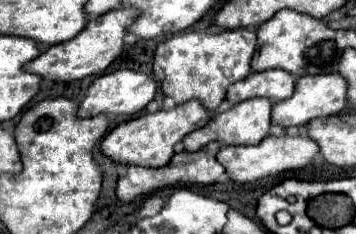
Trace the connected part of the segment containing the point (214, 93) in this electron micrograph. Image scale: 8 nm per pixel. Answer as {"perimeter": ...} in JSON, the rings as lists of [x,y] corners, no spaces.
{"perimeter":[[[249,28],[211,32],[179,32],[161,42],[155,52],[153,72],[161,80],[161,88],[167,96],[173,96],[177,104],[187,100],[201,100],[205,108],[217,110],[227,96],[227,88],[253,74],[251,58],[257,48],[257,34]]]}

